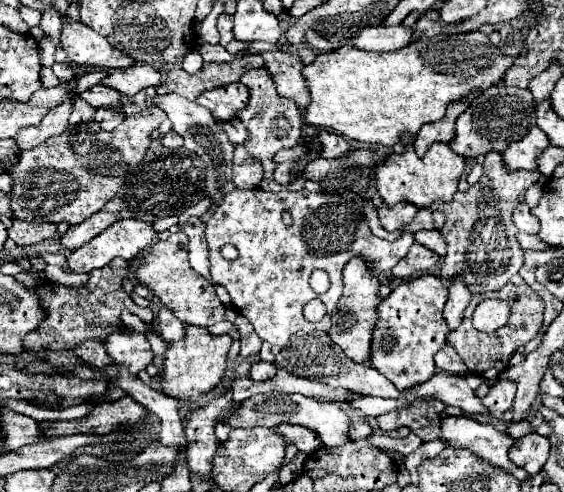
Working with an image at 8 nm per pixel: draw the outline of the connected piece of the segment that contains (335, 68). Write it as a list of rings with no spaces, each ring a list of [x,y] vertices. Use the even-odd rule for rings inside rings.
[[[481,32],[419,38],[411,46],[395,52],[367,52],[359,50],[357,46],[343,44],[337,50],[317,54],[315,62],[303,68],[303,78],[311,96],[303,122],[313,128],[343,134],[357,142],[393,146],[399,142],[401,132],[417,134],[423,124],[441,120],[449,102],[461,100],[475,90],[487,90],[497,84],[505,70],[513,66],[511,62],[513,60],[505,58],[497,46],[485,40],[485,34]]]

